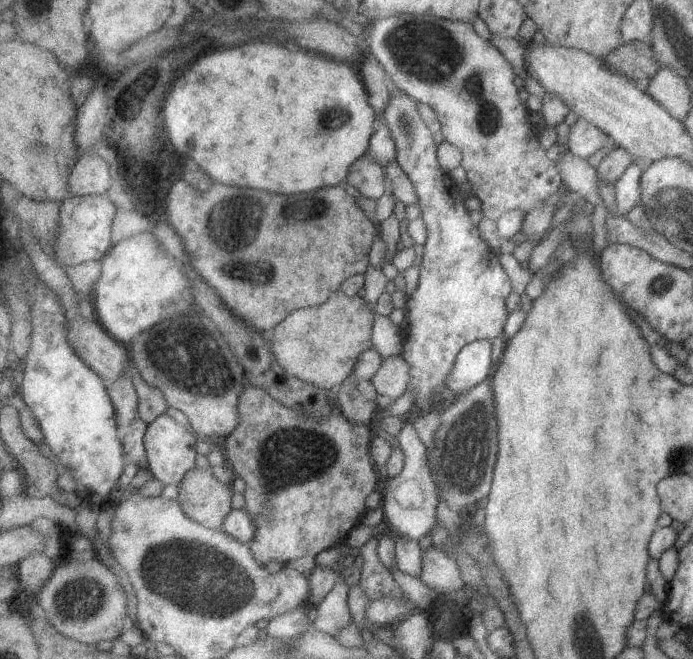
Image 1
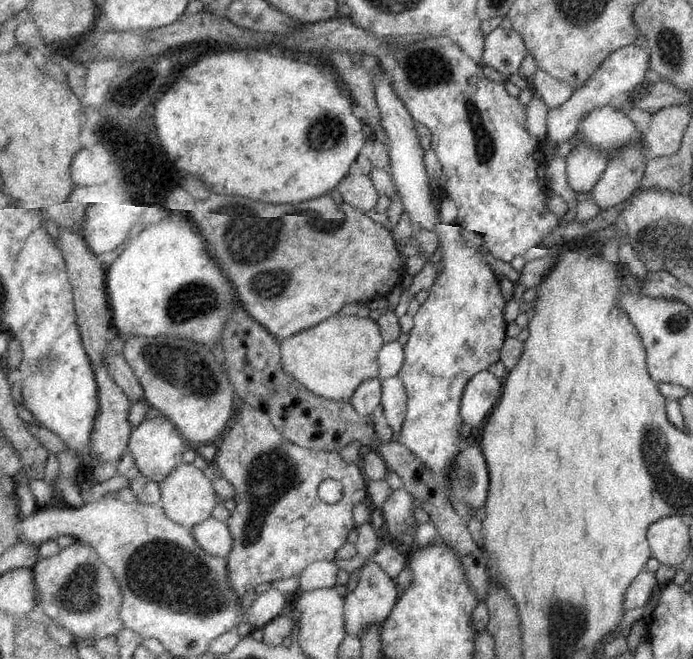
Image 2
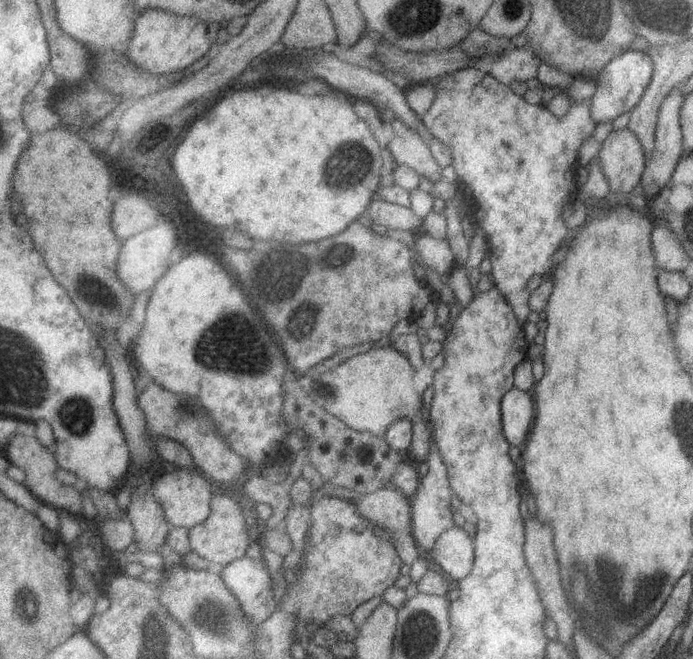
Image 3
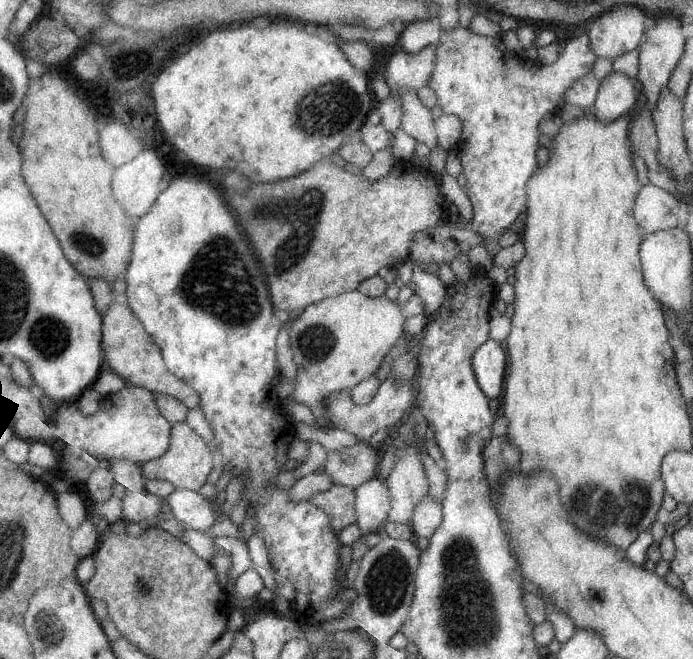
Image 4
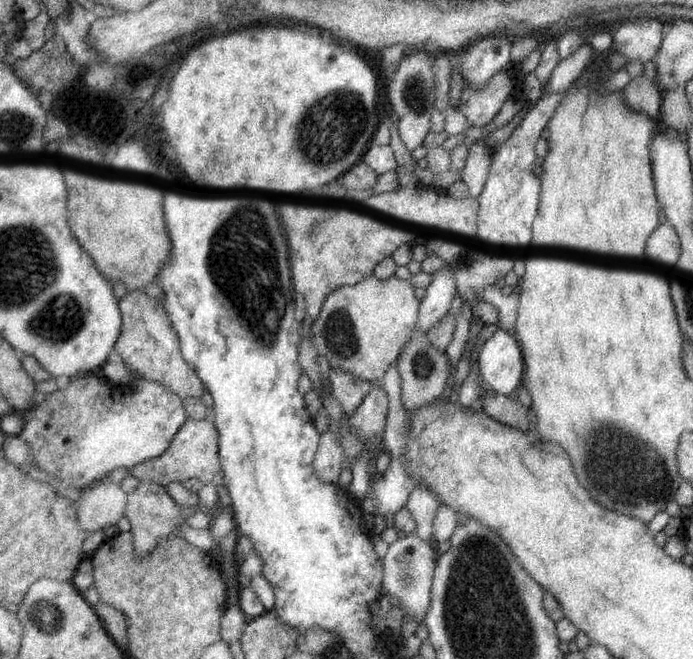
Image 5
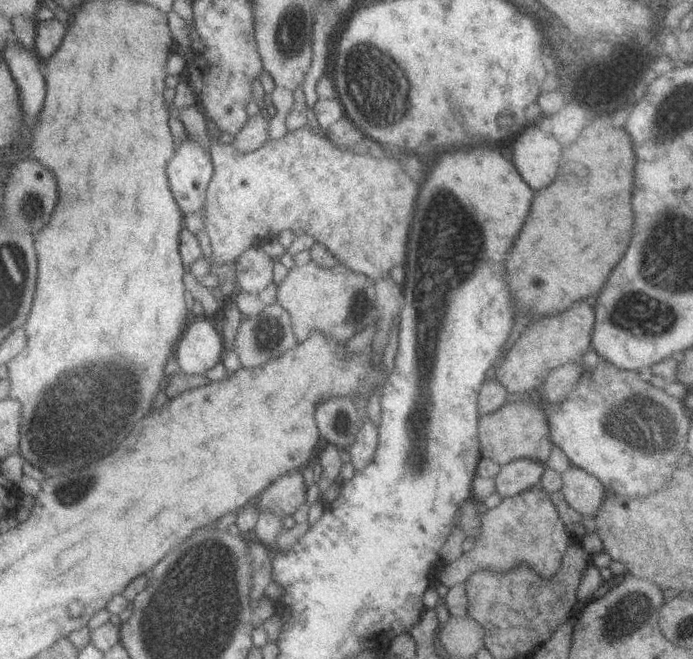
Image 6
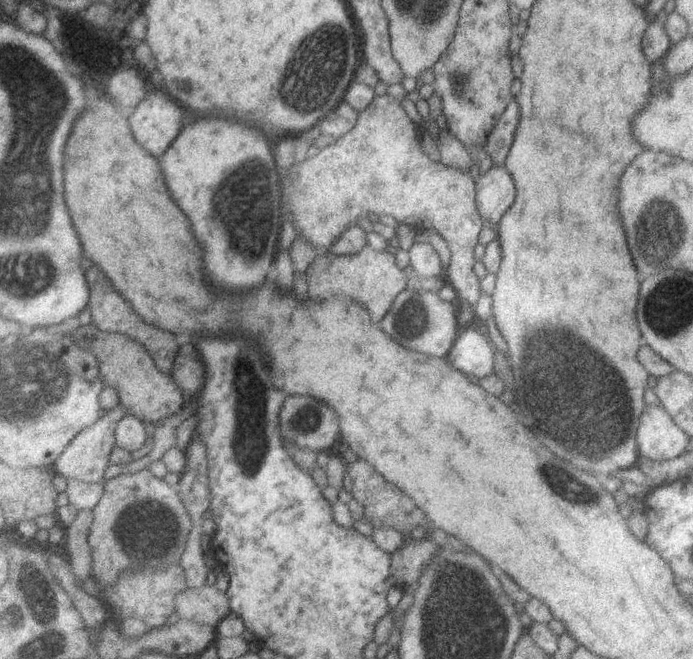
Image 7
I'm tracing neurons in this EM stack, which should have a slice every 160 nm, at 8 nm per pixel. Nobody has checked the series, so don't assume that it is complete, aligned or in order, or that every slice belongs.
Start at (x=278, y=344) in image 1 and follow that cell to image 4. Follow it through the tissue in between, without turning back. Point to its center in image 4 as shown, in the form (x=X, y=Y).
(x=340, y=343)

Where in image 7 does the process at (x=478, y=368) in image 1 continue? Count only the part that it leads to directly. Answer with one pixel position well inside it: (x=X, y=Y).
(x=474, y=355)

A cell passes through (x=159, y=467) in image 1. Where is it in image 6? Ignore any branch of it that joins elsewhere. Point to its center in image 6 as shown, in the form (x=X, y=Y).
(x=626, y=434)

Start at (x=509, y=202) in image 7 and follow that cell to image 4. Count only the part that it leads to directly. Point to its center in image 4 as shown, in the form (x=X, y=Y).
(x=476, y=77)

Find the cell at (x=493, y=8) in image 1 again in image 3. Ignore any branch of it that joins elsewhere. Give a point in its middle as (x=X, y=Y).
(x=516, y=64)

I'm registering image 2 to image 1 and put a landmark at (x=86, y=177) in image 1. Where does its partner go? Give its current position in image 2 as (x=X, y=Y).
(x=71, y=174)

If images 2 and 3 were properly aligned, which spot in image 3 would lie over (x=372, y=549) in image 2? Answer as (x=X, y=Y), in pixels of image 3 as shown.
(x=417, y=576)

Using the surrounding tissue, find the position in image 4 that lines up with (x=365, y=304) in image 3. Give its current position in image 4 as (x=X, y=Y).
(x=340, y=249)

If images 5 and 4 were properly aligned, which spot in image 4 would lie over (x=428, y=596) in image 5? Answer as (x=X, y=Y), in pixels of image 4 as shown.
(x=417, y=598)

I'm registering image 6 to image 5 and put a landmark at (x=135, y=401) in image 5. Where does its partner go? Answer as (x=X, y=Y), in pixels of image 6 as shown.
(x=564, y=394)

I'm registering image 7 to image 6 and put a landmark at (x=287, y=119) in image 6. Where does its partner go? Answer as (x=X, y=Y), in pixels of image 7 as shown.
(x=402, y=112)

